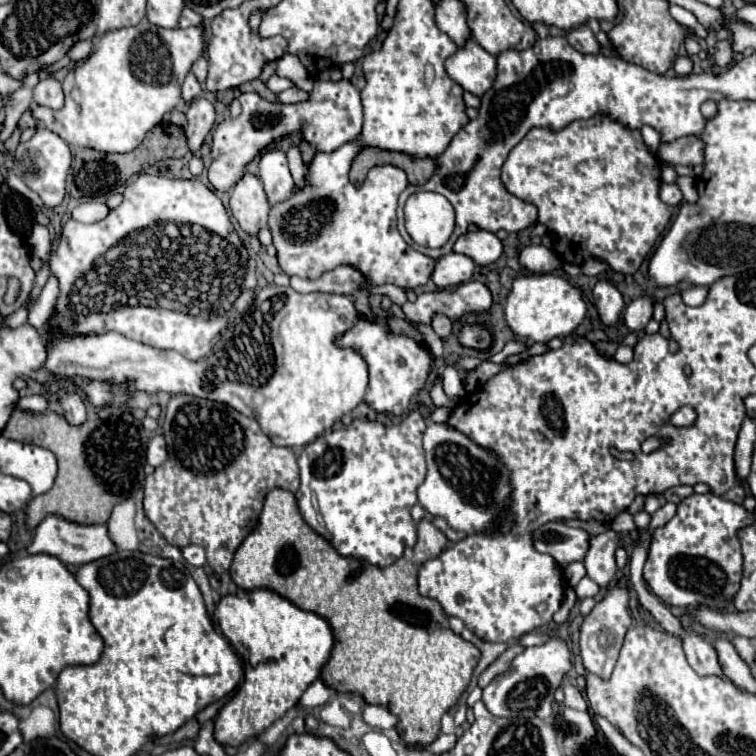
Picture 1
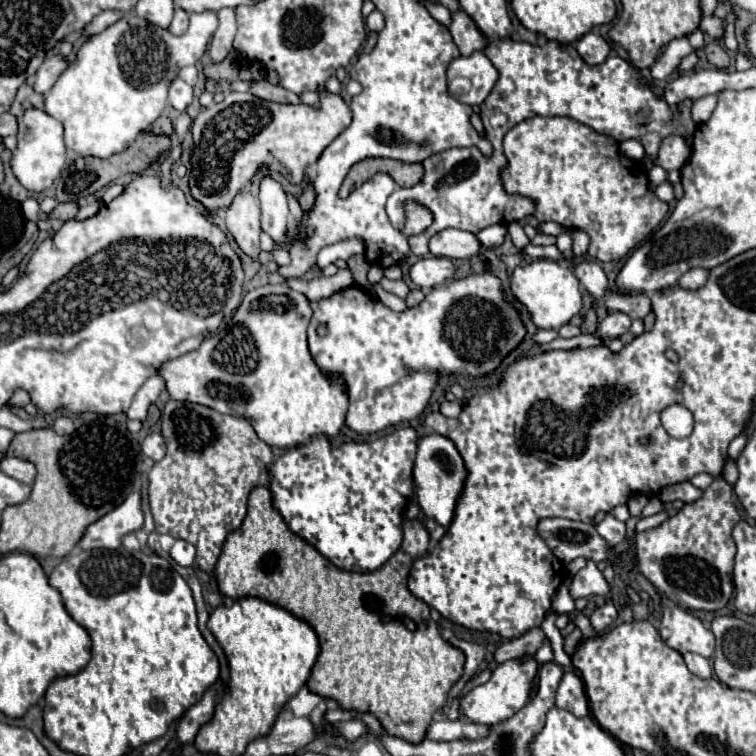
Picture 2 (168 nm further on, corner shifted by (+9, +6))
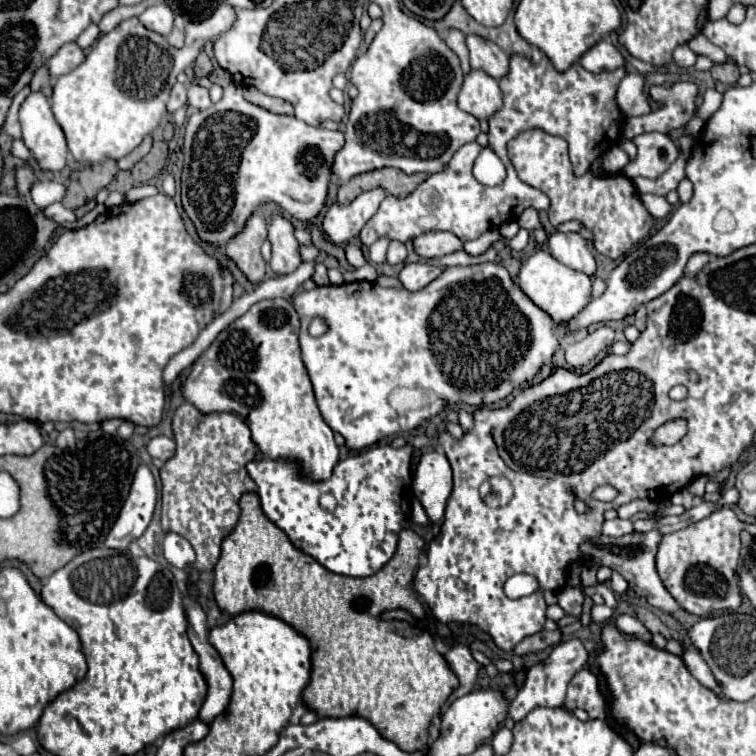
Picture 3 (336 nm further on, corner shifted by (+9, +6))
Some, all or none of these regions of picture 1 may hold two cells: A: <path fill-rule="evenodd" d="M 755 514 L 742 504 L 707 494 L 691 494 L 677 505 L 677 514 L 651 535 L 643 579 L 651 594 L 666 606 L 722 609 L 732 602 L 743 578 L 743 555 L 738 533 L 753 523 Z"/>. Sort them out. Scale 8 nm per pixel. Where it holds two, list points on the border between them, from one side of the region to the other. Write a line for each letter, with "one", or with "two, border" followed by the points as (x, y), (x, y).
A: one

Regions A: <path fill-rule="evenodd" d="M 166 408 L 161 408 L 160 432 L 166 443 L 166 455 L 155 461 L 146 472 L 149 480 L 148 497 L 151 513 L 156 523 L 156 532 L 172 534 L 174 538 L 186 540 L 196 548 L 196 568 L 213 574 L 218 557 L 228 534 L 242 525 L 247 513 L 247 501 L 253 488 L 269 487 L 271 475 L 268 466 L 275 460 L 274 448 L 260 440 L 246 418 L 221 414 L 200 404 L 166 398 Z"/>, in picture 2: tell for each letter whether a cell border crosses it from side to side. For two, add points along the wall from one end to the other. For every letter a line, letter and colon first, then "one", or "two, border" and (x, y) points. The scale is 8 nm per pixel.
A: one

